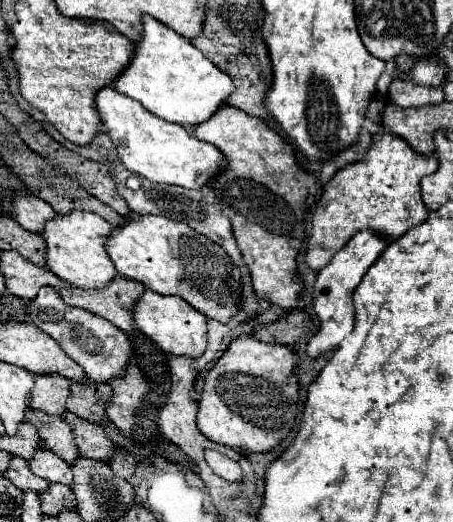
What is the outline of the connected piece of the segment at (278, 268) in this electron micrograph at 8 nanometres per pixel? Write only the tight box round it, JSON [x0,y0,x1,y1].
[193,106,315,310]

